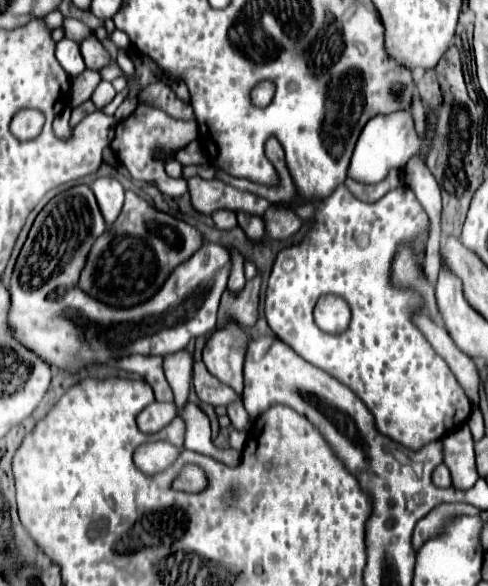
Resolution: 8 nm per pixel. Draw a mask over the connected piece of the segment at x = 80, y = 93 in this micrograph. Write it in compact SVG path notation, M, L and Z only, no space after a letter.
M86 69L84 73L80 73L78 77L73 78L69 105L71 107L78 107L80 103L91 99L98 83L100 83L100 73L90 69Z

